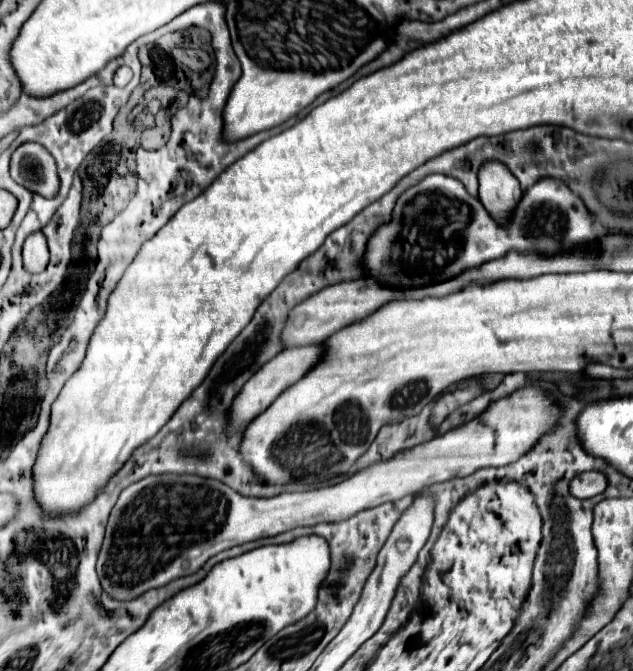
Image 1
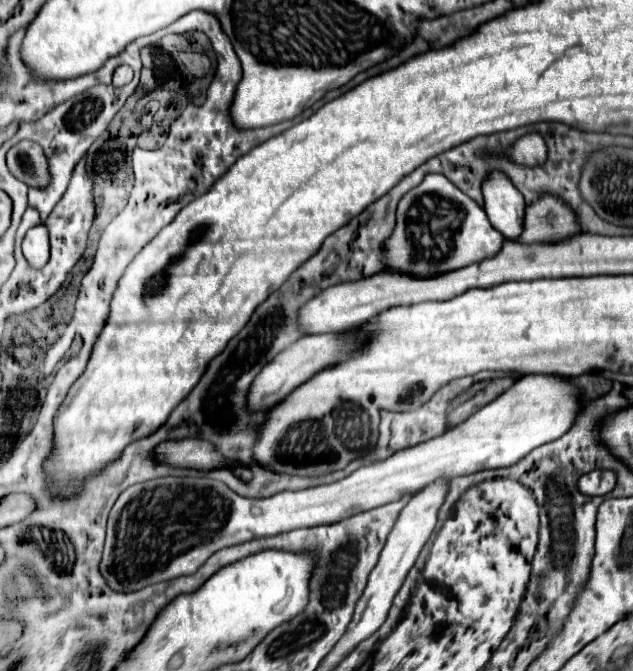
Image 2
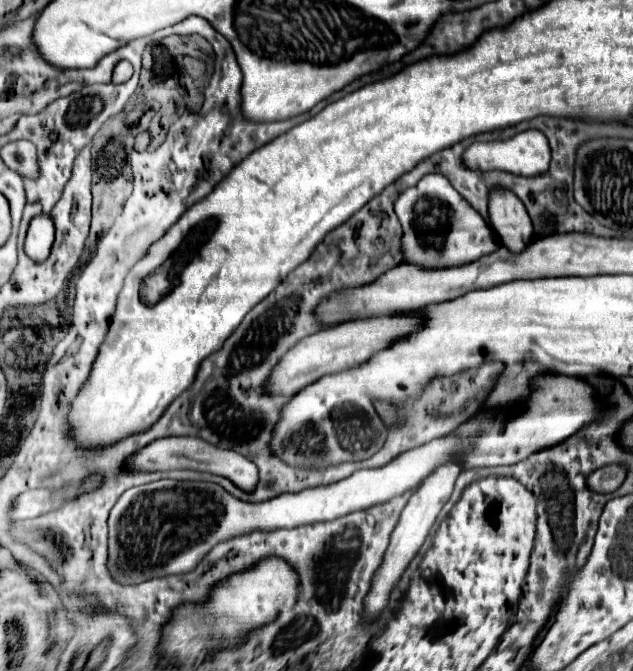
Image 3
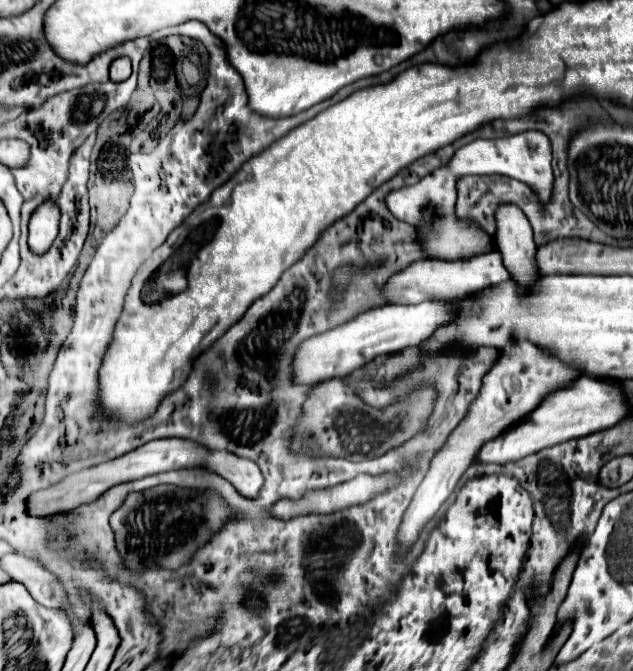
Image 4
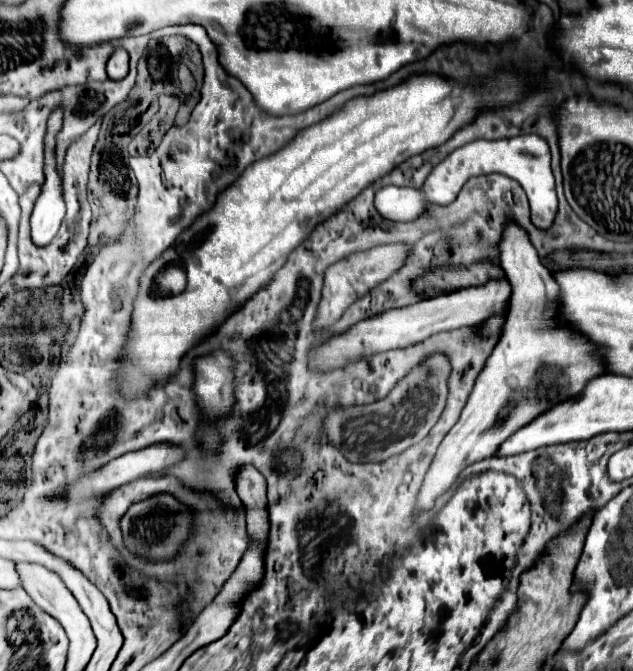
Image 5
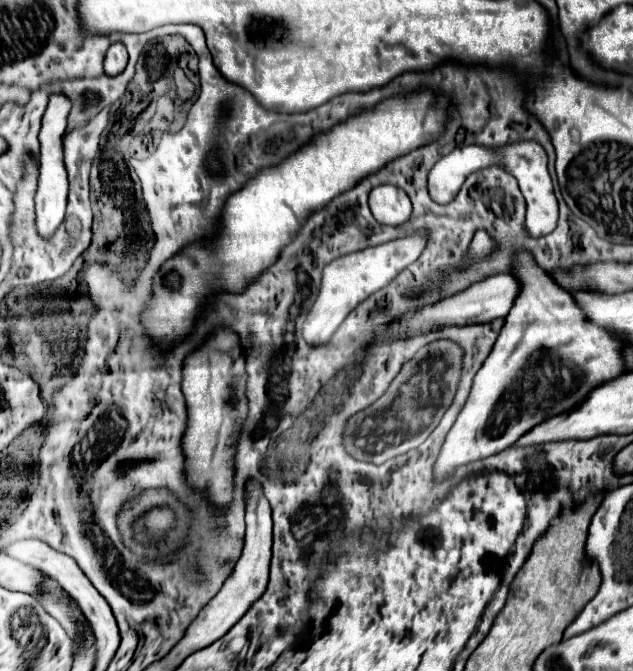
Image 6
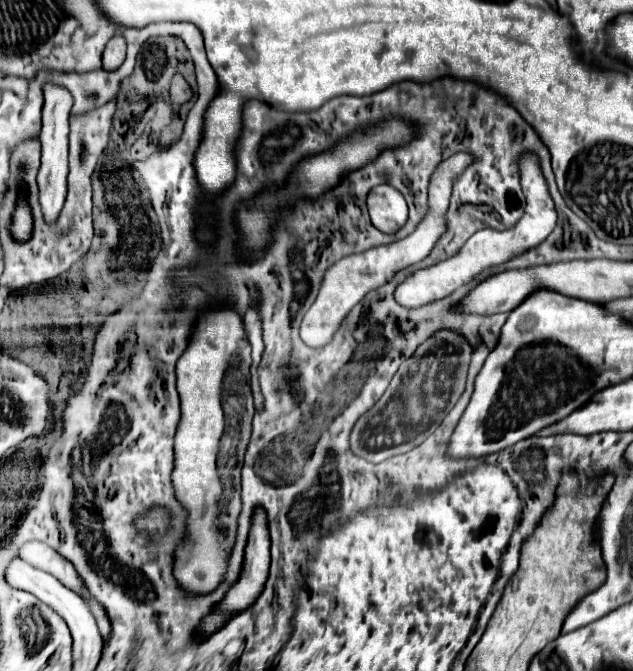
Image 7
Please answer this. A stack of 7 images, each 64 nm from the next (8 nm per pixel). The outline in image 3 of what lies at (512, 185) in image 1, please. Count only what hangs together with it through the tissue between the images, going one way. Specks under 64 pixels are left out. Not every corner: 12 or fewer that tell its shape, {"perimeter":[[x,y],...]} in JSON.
{"perimeter":[[492,192],[490,220],[500,244],[520,254],[532,220],[512,192]]}

